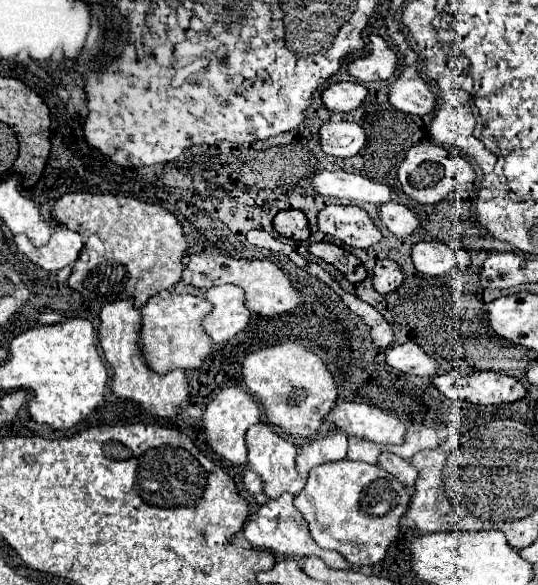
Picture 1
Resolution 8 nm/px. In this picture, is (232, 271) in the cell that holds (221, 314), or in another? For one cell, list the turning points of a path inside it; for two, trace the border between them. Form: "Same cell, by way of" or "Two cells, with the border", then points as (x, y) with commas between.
Two cells, with the border (205, 290), (210, 289), (210, 287), (215, 287), (223, 284), (234, 284), (243, 287), (245, 291), (246, 305), (253, 314)

